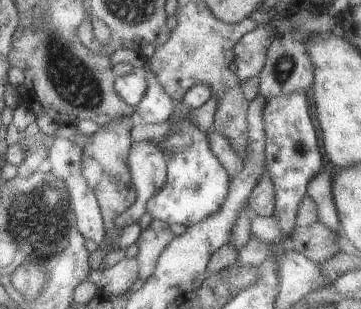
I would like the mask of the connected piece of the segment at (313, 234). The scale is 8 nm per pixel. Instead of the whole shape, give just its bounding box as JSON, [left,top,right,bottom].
[291,222,340,263]

